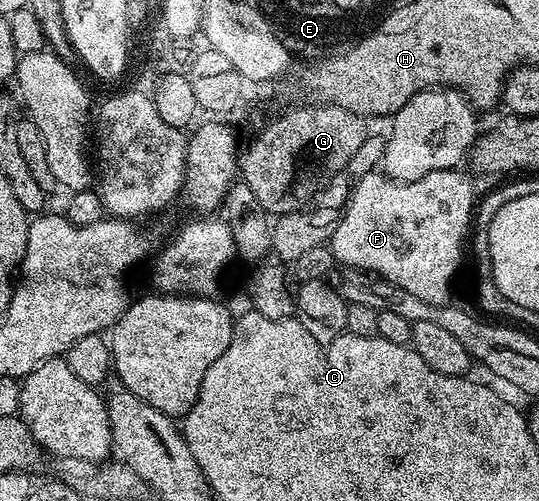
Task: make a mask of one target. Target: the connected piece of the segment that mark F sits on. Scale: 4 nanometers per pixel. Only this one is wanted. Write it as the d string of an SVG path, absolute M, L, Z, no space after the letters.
M459 168L431 171L414 182L393 181L380 171L365 172L361 176L364 178L353 187L348 206L344 209L346 255L343 264L350 269L371 273L374 277L383 277L385 281L402 287L402 291L410 291L410 295L426 299L426 303L449 304L452 276L460 265L464 249L466 253L468 225L470 229L474 221L474 202L478 197L471 179L460 172Z

